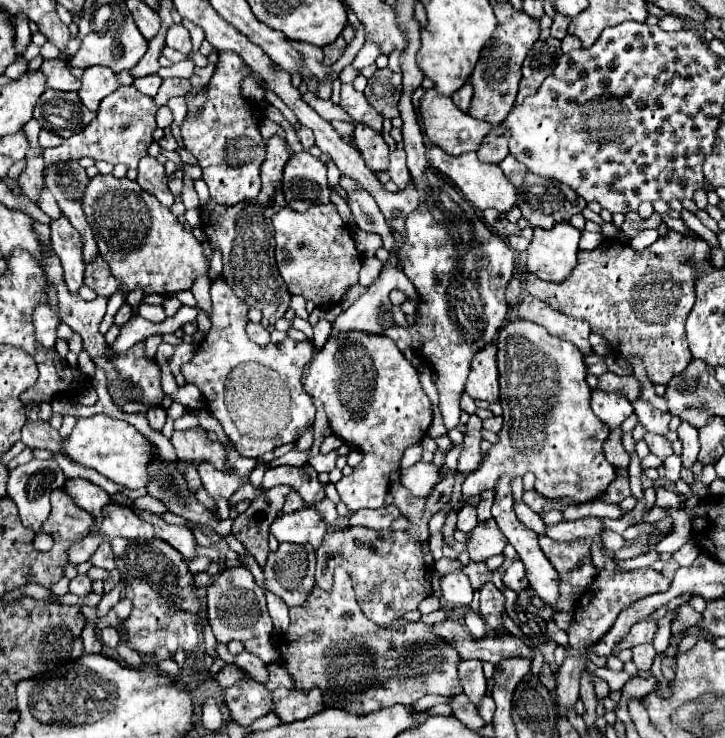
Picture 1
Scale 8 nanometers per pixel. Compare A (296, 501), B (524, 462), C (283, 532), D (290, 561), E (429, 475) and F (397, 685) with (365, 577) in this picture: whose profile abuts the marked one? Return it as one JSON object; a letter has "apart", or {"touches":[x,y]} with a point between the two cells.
{"A":"apart","B":{"touches":[430,518]},"C":{"touches":[322,542]},"D":{"touches":[315,568]},"E":{"touches":[432,488]},"F":{"touches":[355,597]}}

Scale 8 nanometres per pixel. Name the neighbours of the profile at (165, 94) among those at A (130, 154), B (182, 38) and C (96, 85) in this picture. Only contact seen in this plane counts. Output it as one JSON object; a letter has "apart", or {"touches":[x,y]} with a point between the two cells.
{"A":{"touches":[154,102]},"B":"apart","C":"apart"}

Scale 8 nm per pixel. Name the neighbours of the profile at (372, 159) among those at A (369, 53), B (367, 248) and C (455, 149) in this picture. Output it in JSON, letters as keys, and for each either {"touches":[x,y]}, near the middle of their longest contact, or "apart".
{"A":"apart","B":"apart","C":"apart"}

